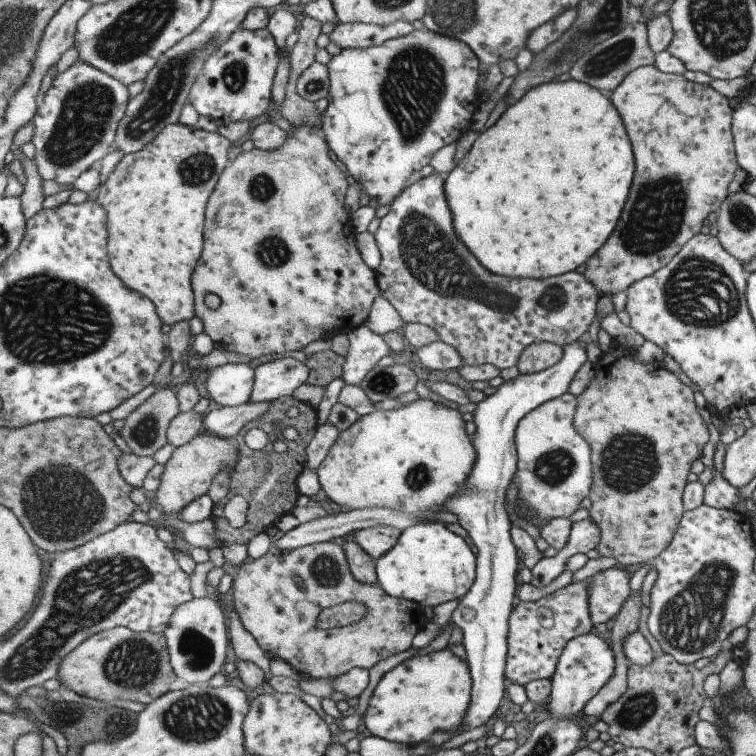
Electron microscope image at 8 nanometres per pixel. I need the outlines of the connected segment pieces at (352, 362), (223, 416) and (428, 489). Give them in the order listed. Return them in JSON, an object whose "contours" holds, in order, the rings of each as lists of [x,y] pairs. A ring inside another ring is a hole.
{"contours":[[[[365,324],[358,329],[349,330],[350,348],[342,380],[345,385],[361,385],[365,378],[377,367],[377,362],[391,355],[392,349],[387,345],[384,336],[370,330]]],[[[246,403],[239,407],[217,408],[204,418],[204,430],[211,435],[225,439],[236,438],[240,435],[249,420],[261,416],[269,408],[268,403]]],[[[419,399],[401,409],[378,410],[363,416],[351,428],[341,431],[325,461],[316,471],[323,495],[350,510],[388,507],[395,511],[426,513],[444,509],[447,502],[470,478],[477,462],[473,438],[465,432],[465,420],[459,412]]]]}

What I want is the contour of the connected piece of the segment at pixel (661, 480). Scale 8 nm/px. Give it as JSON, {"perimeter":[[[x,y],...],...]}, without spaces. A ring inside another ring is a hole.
{"perimeter":[[[614,344],[601,354],[597,362],[592,364],[592,368],[594,371],[593,379],[576,396],[579,398],[579,414],[575,414],[574,424],[579,426],[579,434],[583,434],[583,438],[587,438],[587,442],[591,442],[591,450],[595,450],[595,490],[591,490],[591,498],[589,498],[591,508],[588,510],[589,518],[598,526],[600,531],[600,540],[595,549],[598,550],[600,556],[615,558],[617,563],[622,566],[645,565],[651,563],[673,539],[679,520],[685,512],[682,504],[682,493],[687,484],[686,478],[690,473],[690,465],[695,459],[701,457],[703,446],[708,441],[709,434],[695,408],[691,388],[681,384],[676,376],[671,371],[667,371],[662,364],[638,362],[631,350]]]}

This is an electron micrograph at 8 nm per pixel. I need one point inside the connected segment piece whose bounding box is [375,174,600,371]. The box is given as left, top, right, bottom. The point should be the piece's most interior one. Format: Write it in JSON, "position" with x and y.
{"position":[427,273]}

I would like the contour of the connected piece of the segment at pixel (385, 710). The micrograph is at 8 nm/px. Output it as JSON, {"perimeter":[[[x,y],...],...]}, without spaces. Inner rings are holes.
{"perimeter":[[[448,648],[411,657],[381,678],[363,716],[365,726],[372,735],[413,747],[429,743],[438,733],[461,733],[470,713],[473,689],[470,664]]]}

